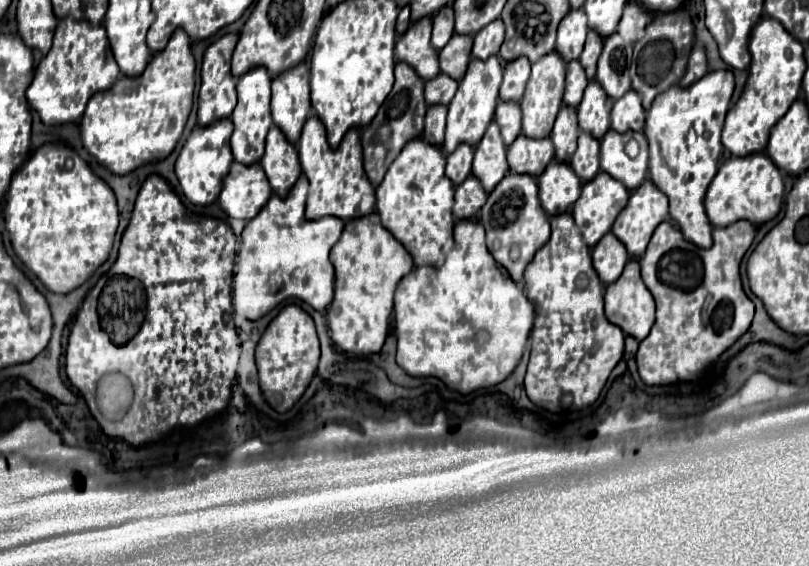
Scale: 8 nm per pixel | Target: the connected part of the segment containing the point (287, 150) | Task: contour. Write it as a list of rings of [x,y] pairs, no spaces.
[[[271,126],[267,134],[261,166],[269,178],[273,192],[279,196],[285,196],[301,174],[297,148],[285,138],[285,134],[277,126]]]

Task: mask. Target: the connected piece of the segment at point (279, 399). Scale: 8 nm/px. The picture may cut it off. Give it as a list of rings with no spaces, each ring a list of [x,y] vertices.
[[[297,304],[285,306],[267,326],[257,344],[257,368],[263,396],[277,412],[287,412],[309,386],[319,362],[319,338],[313,318]]]

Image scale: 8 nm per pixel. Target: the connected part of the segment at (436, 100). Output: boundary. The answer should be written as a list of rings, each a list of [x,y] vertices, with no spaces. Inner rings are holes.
[[[443,72],[425,82],[425,98],[429,104],[449,104],[455,96],[455,90],[457,82]]]

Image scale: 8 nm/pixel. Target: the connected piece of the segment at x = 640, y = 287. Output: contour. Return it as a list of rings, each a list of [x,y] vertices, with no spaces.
[[[629,260],[623,274],[613,284],[607,286],[607,290],[605,290],[605,316],[609,322],[617,324],[625,334],[629,334],[637,340],[643,340],[649,334],[649,330],[655,322],[655,302],[653,302],[651,292],[645,286],[645,282],[641,280],[637,260]]]

